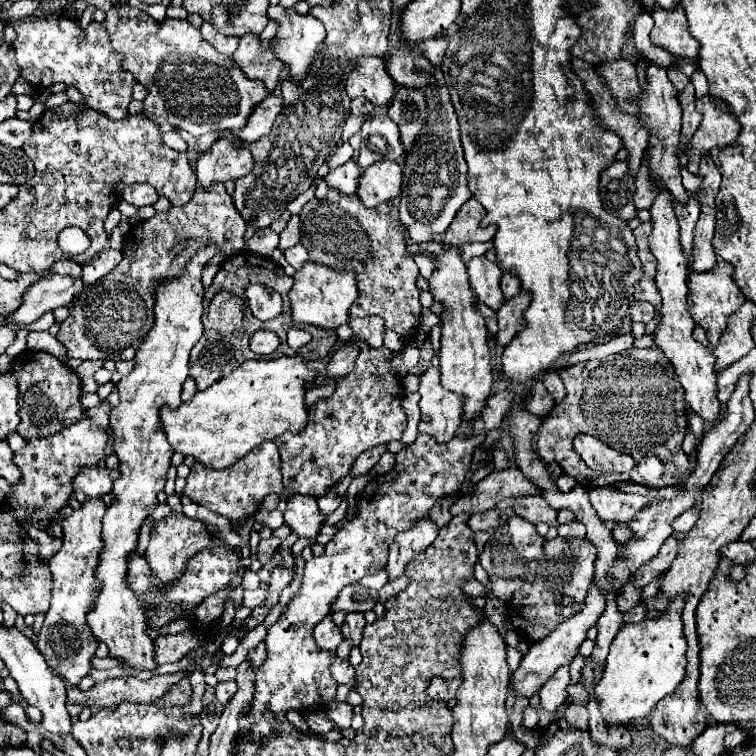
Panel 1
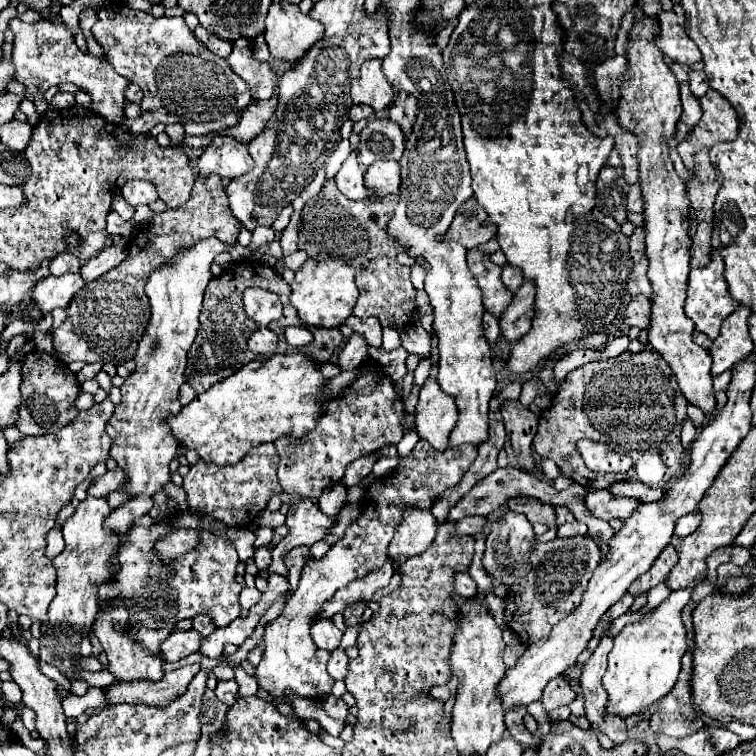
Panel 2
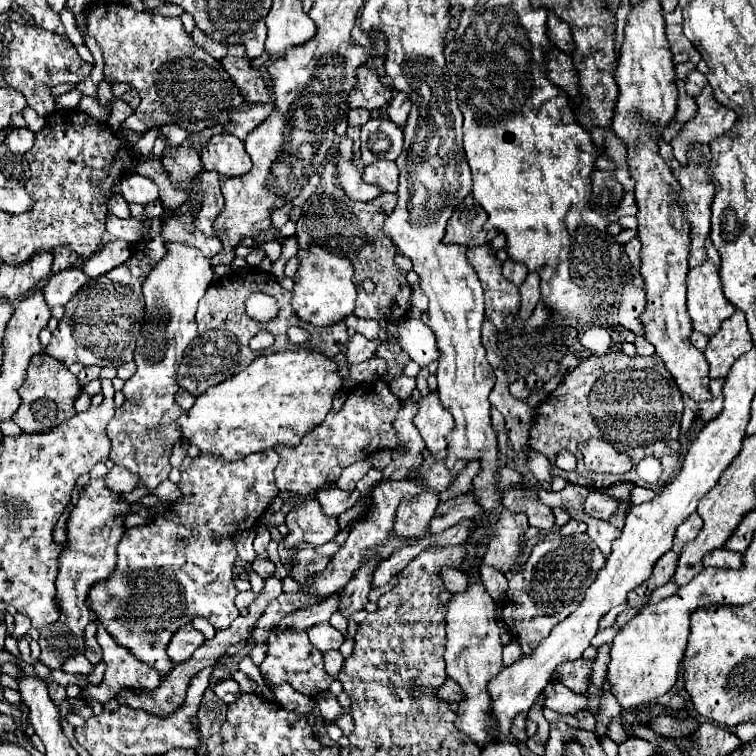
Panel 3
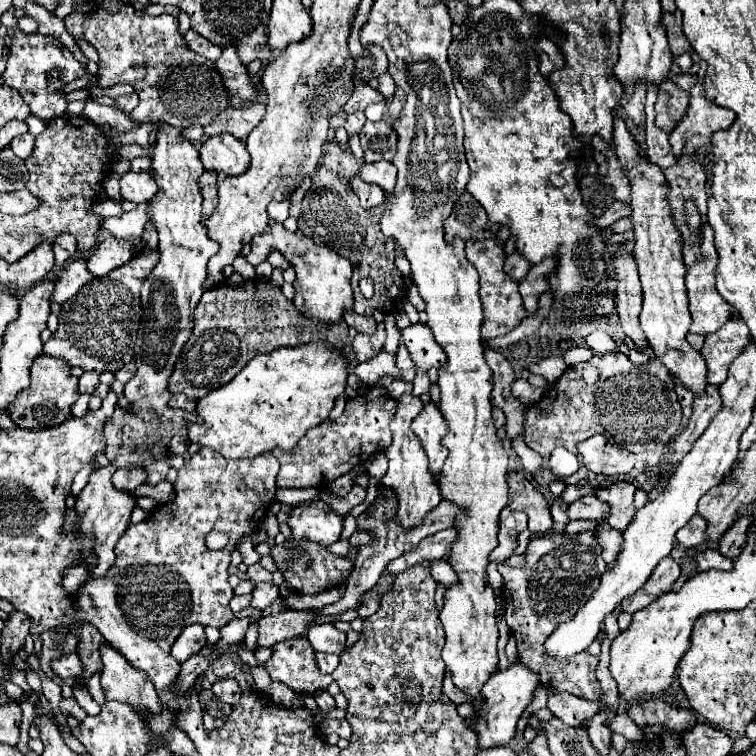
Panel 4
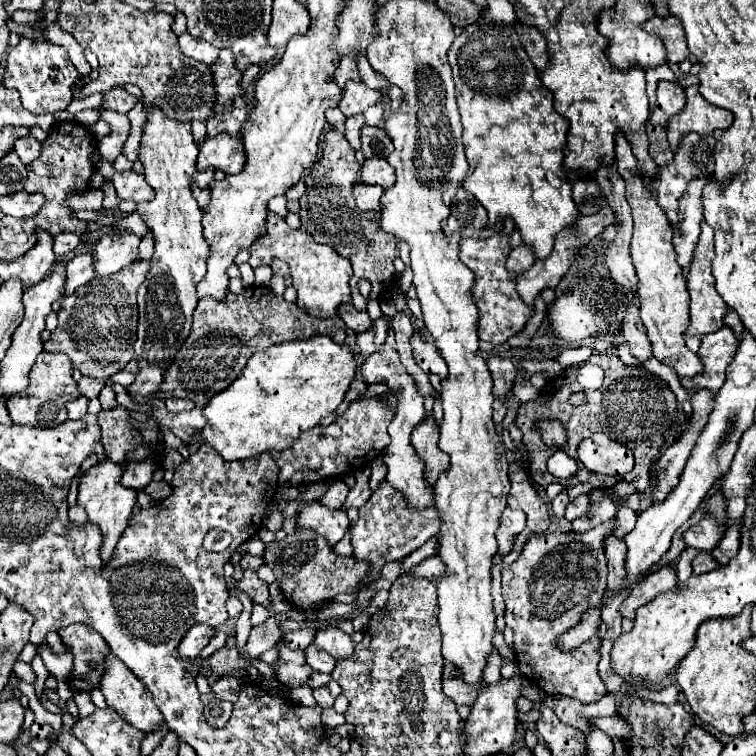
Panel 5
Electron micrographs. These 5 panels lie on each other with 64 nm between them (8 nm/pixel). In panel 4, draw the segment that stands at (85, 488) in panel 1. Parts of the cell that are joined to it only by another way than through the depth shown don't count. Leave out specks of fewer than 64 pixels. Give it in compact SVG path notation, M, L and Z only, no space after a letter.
M132 466L132 468L118 468L114 474L114 486L120 490L136 490L140 484L144 484L148 478L148 474L144 472L144 468L140 466Z

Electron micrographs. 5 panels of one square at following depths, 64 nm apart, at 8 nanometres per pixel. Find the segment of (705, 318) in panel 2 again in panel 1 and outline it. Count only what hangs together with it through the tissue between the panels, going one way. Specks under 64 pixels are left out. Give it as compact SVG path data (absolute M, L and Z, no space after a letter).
M716 256L716 266L710 272L692 272L690 274L688 288L690 288L688 312L694 318L694 322L706 330L710 346L716 346L726 328L728 316L746 302L744 296L740 296L740 288L736 288L736 284L732 284L732 268L728 268L728 264L724 264L724 260L720 260L720 256Z

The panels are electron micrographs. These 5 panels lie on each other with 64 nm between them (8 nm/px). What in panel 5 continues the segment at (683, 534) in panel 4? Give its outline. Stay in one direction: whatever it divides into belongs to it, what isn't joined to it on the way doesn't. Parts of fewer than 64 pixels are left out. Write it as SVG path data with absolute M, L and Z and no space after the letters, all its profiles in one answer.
M708 516L708 518L700 520L694 528L690 528L684 534L684 540L690 548L696 548L700 552L710 552L722 540L726 528L728 528L726 524L720 524L718 520L712 520L712 516Z

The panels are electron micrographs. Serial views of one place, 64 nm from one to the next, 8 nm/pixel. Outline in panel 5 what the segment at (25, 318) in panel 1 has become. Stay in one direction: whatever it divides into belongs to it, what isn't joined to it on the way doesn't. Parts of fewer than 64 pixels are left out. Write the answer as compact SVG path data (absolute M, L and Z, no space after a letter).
M76 254L68 264L66 264L66 292L64 296L70 296L76 288L84 286L86 282L90 282L96 272L92 266L92 254Z

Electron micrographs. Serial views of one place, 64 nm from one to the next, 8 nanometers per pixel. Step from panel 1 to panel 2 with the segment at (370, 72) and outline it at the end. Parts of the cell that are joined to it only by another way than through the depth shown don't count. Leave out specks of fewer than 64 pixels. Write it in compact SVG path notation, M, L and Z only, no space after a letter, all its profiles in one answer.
M368 60L368 64L362 64L360 78L350 86L350 96L354 104L368 104L376 112L388 108L394 98L394 88L386 80L380 60Z

